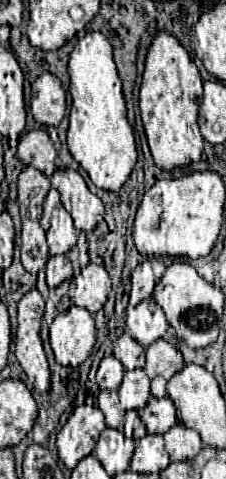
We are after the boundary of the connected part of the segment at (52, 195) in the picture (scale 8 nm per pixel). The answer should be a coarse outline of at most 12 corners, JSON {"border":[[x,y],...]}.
{"border":[[49,191],[41,225],[49,255],[69,253],[77,229],[59,193]]}

